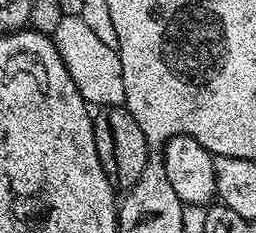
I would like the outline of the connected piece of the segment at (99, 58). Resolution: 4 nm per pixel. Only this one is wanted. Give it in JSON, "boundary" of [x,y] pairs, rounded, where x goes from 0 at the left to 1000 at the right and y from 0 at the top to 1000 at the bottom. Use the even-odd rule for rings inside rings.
{"boundary":[[[316,69],[242,77],[227,112],[211,185],[289,369],[305,369],[313,416],[348,455],[469,455],[484,442],[477,369],[477,266],[449,206],[414,197],[336,112]]]}

